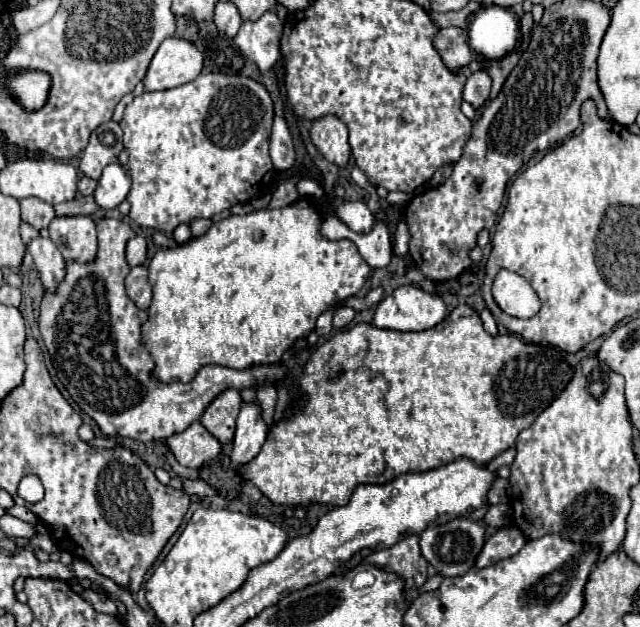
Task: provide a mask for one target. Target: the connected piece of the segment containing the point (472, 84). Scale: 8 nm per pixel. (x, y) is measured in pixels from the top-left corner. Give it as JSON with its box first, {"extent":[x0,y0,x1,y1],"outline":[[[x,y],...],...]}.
{"extent":[463,70,491,108],"outline":[[[485,70],[473,72],[463,84],[463,100],[469,102],[473,108],[479,108],[489,98],[489,90],[491,90],[489,74]]]}

